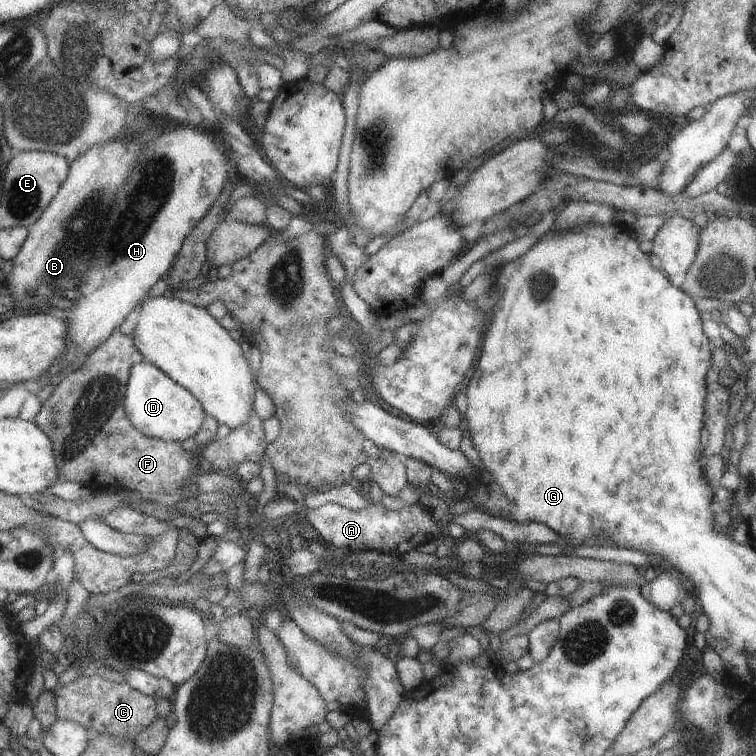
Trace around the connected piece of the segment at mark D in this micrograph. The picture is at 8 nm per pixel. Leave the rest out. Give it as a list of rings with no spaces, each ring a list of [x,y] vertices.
[[[145,361],[131,365],[122,405],[129,424],[139,434],[162,441],[181,442],[194,436],[205,418],[202,406],[189,391],[173,382],[154,364]]]

